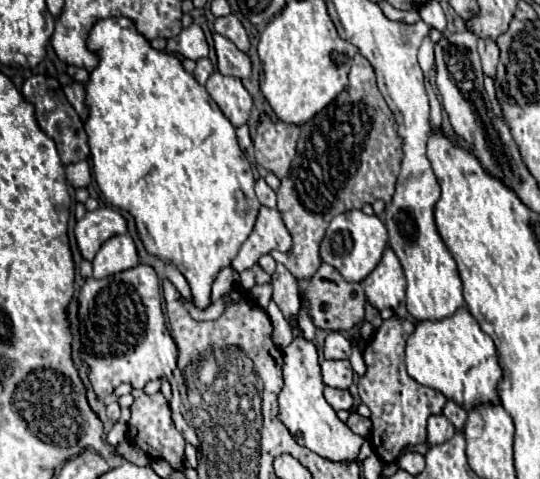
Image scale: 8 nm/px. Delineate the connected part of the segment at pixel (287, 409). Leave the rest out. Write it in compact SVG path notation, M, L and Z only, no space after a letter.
M292 327L294 341L284 349L284 387L278 395L278 417L286 425L286 429L296 437L296 443L308 447L316 455L334 461L334 463L350 463L358 461L358 453L366 439L352 433L346 423L342 423L336 411L324 399L324 383L318 365L316 347L300 337L300 329Z

